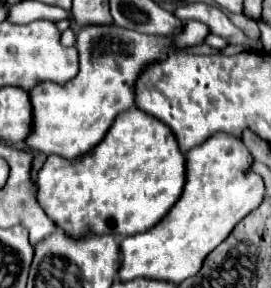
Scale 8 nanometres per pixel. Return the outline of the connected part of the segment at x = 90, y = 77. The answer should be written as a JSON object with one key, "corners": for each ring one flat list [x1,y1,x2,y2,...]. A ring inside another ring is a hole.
{"corners":[[187,21,177,37,143,35,119,25,81,29,75,43,79,51,79,73,65,85,45,81,29,91,33,121,31,133,25,139,27,147,35,153,59,155,63,159,85,155,97,145,99,139,105,137,113,119,133,107,131,93,139,71,149,61,169,55,171,43,177,43,177,47,197,45,205,41,207,33,209,29,199,21]]}

